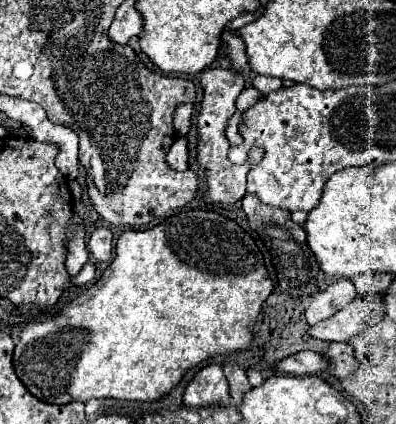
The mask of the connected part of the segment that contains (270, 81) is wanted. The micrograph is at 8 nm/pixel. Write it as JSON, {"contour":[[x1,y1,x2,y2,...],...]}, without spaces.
{"contour":[[257,76,253,80,253,88,257,88,261,94,269,94,269,92,277,90,279,86,281,86,281,80,273,78,273,76]]}

